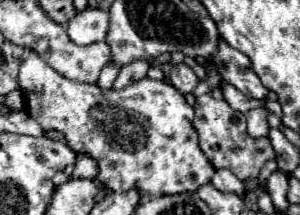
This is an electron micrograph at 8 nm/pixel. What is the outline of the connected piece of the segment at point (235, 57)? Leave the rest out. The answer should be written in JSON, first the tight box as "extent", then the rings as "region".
{"extent":[212,39,268,99],"region":[[[224,39],[220,41],[218,53],[212,59],[226,83],[234,85],[238,91],[242,91],[248,97],[254,97],[254,99],[266,97],[268,89],[260,83],[258,75],[252,71],[250,59],[244,53],[230,47]]]}

